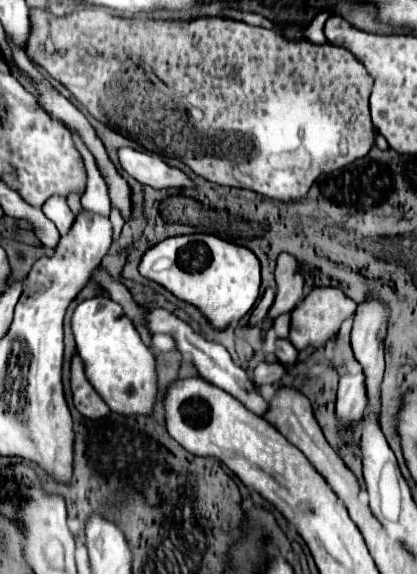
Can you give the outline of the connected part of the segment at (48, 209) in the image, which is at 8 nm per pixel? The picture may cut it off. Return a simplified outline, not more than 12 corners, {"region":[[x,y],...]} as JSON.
{"region":[[52,195],[44,215],[66,233],[74,221],[66,197]]}

